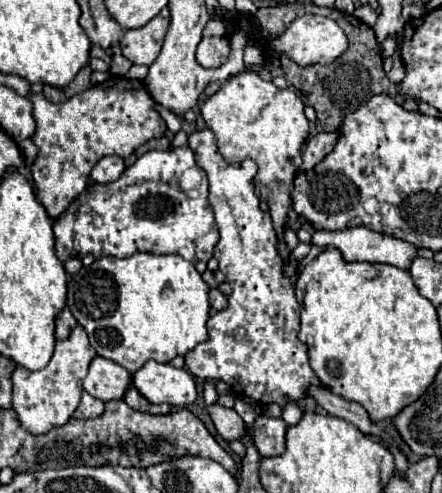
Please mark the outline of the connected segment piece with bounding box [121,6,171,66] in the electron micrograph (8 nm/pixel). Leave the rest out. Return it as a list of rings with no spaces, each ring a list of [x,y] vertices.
[[[165,6],[149,24],[135,30],[127,30],[125,36],[121,38],[123,56],[129,58],[133,64],[151,66],[163,48],[169,24],[171,24],[171,14],[169,8]]]

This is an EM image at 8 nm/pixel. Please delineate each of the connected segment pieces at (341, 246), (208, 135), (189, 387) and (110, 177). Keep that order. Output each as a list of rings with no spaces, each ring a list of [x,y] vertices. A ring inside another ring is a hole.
[[[355,226],[355,228],[335,230],[335,232],[317,230],[315,234],[312,234],[311,243],[315,246],[321,246],[321,248],[325,248],[325,246],[337,248],[345,262],[381,262],[381,264],[391,264],[391,266],[405,268],[405,270],[407,270],[407,264],[411,264],[411,260],[415,258],[415,252],[417,252],[415,246],[411,246],[403,240],[395,240],[391,236],[383,236],[383,234],[373,232],[365,226]]]
[[[209,128],[191,132],[189,148],[209,180],[209,202],[221,232],[215,258],[233,292],[229,306],[207,320],[209,340],[197,344],[185,356],[185,366],[193,376],[201,380],[223,380],[231,388],[239,388],[235,390],[237,394],[245,392],[259,404],[277,402],[285,406],[287,400],[299,400],[307,384],[319,384],[319,380],[309,366],[307,346],[297,338],[299,304],[293,282],[283,278],[283,262],[275,248],[277,238],[271,216],[259,208],[253,186],[257,164],[253,160],[243,160],[239,166],[229,164],[219,154],[215,134]]]
[[[155,360],[143,364],[133,374],[131,384],[151,404],[165,402],[171,406],[187,406],[197,398],[195,380],[185,368],[159,364]]]
[[[105,156],[93,166],[91,180],[99,182],[99,184],[115,182],[123,174],[123,170],[125,170],[125,164],[123,164],[121,156]]]

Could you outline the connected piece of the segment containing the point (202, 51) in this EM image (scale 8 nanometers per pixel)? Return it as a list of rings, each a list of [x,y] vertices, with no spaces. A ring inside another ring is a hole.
[[[203,38],[197,50],[197,62],[203,68],[219,68],[231,54],[231,42],[227,38]]]

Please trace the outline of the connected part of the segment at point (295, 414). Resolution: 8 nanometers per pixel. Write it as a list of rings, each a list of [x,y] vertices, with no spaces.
[[[287,402],[287,406],[283,408],[281,418],[287,422],[287,426],[291,426],[291,424],[297,424],[297,422],[301,420],[301,414],[303,414],[303,410],[301,410],[299,404],[295,404],[295,402]]]

